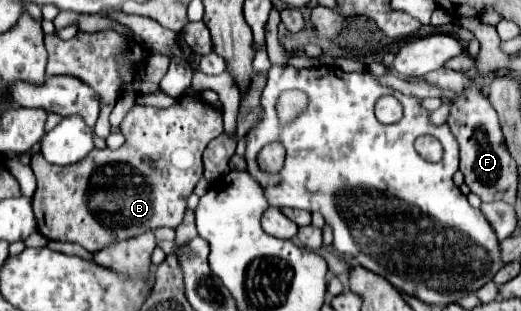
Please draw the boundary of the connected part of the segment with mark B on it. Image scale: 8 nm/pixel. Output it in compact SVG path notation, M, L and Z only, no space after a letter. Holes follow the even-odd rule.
M180 95L166 109L134 105L124 117L120 129L126 139L122 147L94 147L92 153L88 153L88 157L84 157L84 161L76 165L60 167L44 161L40 153L32 155L30 167L38 181L32 205L38 221L38 231L46 239L70 241L82 245L86 251L100 251L102 247L114 241L124 241L128 237L142 235L148 229L180 225L186 211L186 199L192 195L196 183L202 179L204 173L202 151L212 139L222 135L222 111L200 97ZM144 155L150 155L154 159L154 167L142 163Z

